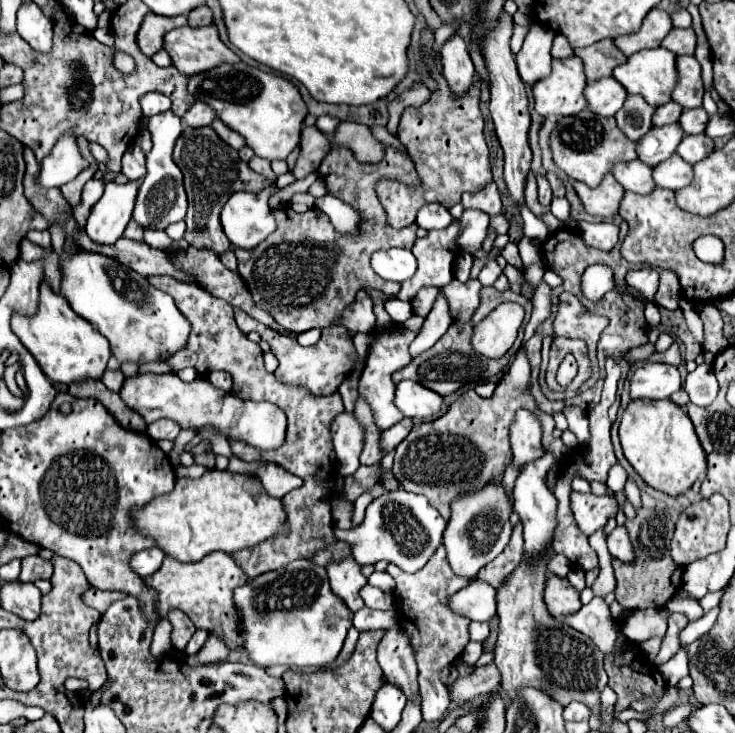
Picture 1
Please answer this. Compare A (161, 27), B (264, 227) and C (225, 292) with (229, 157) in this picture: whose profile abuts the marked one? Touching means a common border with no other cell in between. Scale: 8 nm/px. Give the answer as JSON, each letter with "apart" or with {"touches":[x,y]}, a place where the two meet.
{"A":"apart","B":{"touches":[223,206]},"C":{"touches":[205,248]}}

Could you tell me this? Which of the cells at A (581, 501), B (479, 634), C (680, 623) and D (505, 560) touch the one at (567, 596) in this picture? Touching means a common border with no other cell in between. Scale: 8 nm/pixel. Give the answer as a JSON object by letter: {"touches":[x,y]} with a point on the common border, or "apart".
{"A":"apart","B":"apart","C":"apart","D":"apart"}

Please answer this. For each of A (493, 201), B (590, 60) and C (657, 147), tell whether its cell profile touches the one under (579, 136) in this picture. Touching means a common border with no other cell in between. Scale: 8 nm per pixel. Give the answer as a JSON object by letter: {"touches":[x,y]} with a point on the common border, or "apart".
{"A":"apart","B":"apart","C":{"touches":[635,150]}}

